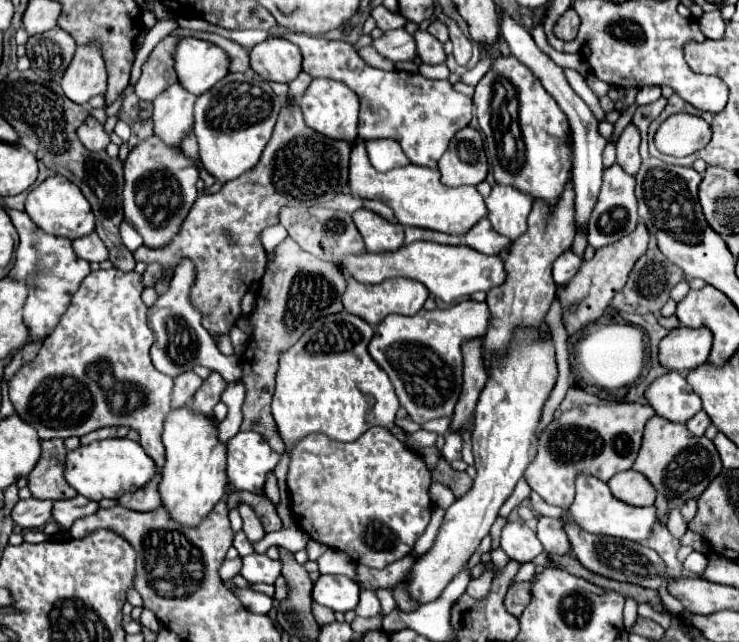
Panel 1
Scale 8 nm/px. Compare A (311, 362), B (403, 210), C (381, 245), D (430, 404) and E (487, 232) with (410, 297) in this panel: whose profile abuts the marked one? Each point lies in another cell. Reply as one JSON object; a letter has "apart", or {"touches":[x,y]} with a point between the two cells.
{"A":{"touches":[359,317]},"B":"apart","C":"apart","D":{"touches":[399,314]},"E":"apart"}

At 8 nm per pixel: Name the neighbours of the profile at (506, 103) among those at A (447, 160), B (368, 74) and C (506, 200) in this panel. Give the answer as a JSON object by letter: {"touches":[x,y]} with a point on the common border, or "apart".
{"A":{"touches":[485,148]},"B":{"touches":[472,105]},"C":{"touches":[517,189]}}

